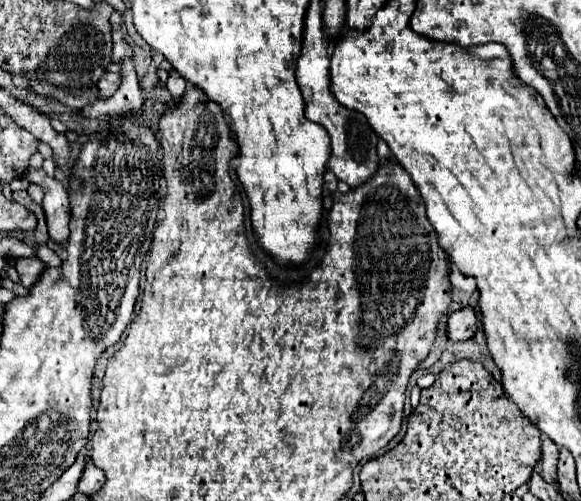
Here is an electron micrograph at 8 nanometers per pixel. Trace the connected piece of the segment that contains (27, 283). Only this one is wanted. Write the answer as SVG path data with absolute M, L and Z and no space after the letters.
M20 257L16 261L16 271L20 275L20 281L28 289L40 279L40 275L42 275L44 269L46 269L46 265L40 259L36 259L36 257L32 257L32 259L30 257Z

